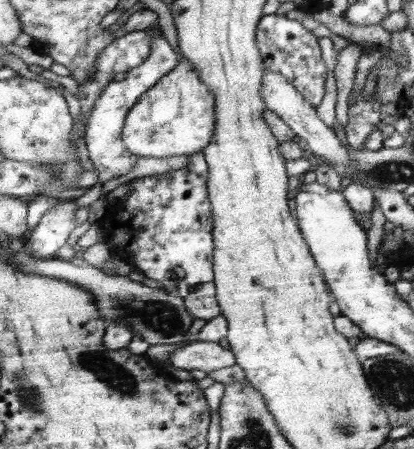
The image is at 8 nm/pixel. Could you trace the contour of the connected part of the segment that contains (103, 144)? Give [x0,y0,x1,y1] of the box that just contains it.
[85,21,179,183]

